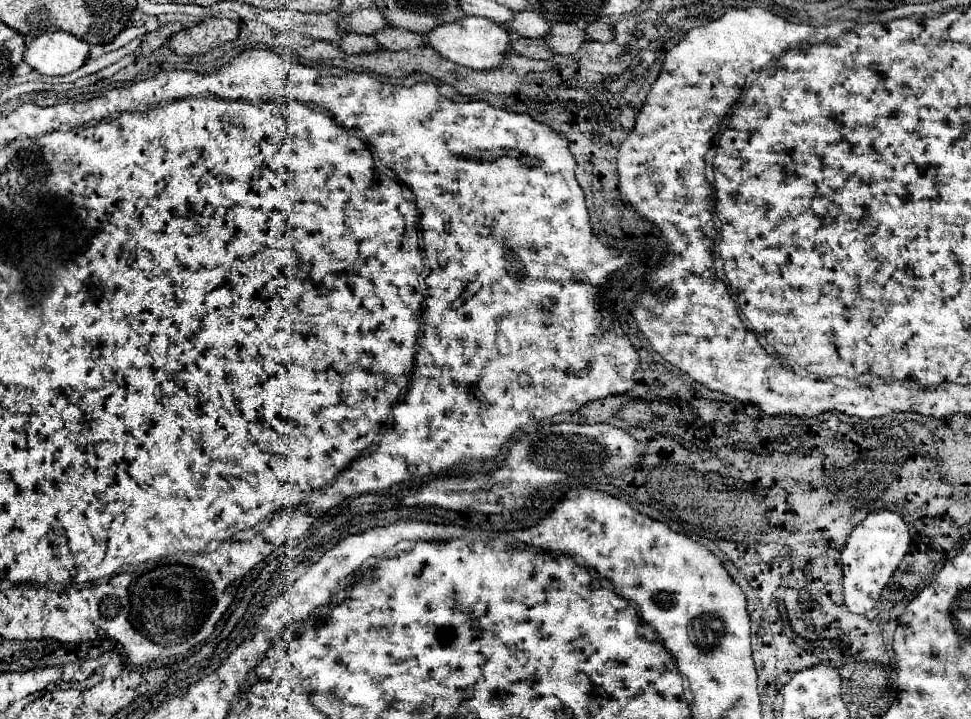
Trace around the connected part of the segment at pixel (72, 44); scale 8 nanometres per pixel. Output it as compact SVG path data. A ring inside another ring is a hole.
M43 33L27 43L25 63L41 75L67 75L89 57L89 45L71 33Z

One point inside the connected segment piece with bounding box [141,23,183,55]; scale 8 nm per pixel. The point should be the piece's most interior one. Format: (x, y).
(152, 41)

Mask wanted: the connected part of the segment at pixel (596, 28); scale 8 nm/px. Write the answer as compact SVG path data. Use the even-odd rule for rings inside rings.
M595 21L585 27L585 33L591 41L611 41L613 39L613 25L607 25L603 21Z

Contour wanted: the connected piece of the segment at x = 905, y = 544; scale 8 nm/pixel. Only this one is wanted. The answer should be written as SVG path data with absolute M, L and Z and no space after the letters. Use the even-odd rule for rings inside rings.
M877 511L867 515L849 535L845 549L841 551L845 605L853 613L867 613L879 603L881 591L895 573L897 565L905 557L911 543L907 523L893 511Z

